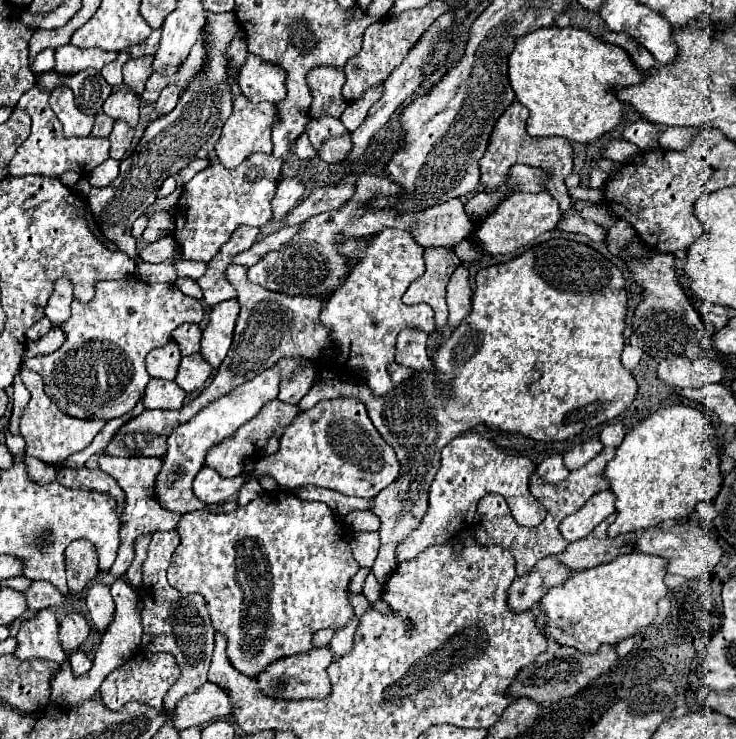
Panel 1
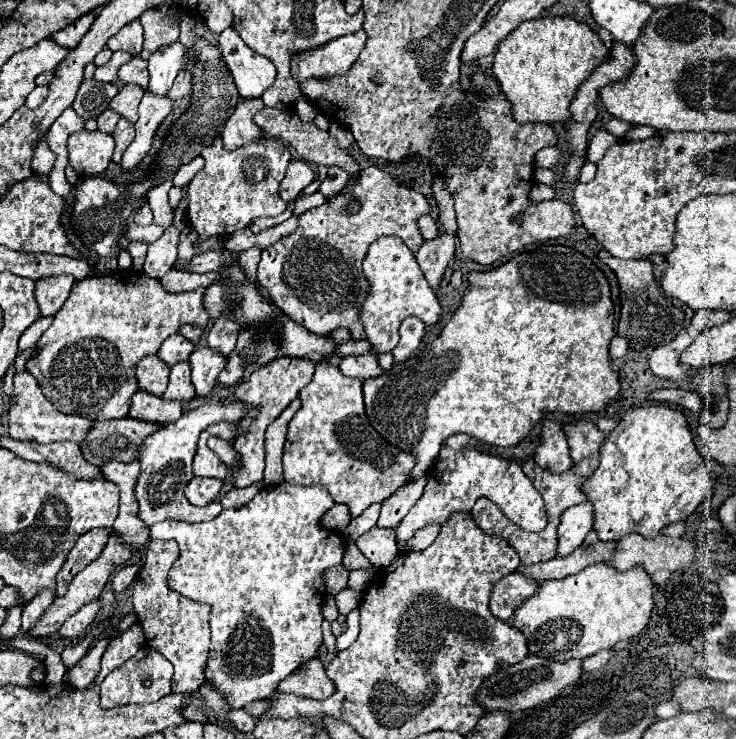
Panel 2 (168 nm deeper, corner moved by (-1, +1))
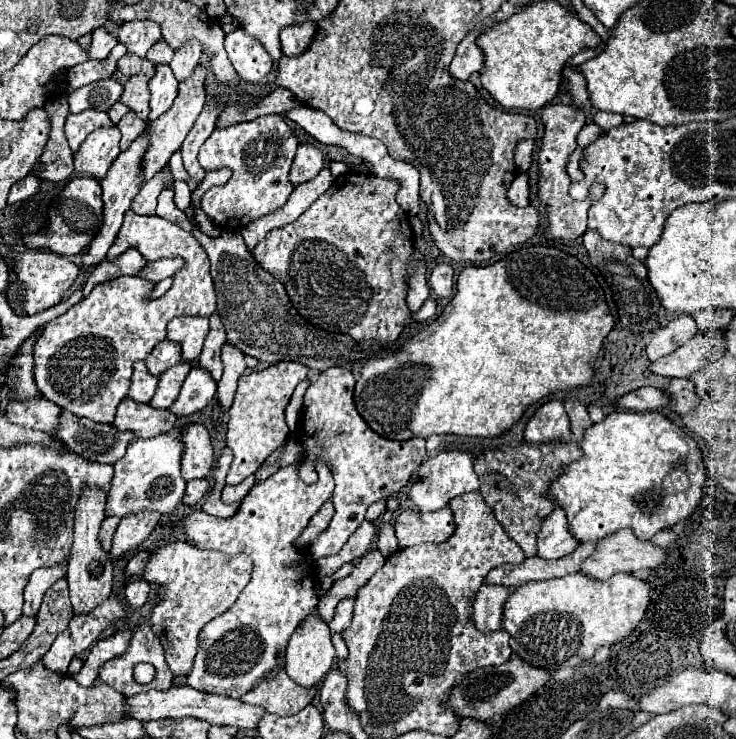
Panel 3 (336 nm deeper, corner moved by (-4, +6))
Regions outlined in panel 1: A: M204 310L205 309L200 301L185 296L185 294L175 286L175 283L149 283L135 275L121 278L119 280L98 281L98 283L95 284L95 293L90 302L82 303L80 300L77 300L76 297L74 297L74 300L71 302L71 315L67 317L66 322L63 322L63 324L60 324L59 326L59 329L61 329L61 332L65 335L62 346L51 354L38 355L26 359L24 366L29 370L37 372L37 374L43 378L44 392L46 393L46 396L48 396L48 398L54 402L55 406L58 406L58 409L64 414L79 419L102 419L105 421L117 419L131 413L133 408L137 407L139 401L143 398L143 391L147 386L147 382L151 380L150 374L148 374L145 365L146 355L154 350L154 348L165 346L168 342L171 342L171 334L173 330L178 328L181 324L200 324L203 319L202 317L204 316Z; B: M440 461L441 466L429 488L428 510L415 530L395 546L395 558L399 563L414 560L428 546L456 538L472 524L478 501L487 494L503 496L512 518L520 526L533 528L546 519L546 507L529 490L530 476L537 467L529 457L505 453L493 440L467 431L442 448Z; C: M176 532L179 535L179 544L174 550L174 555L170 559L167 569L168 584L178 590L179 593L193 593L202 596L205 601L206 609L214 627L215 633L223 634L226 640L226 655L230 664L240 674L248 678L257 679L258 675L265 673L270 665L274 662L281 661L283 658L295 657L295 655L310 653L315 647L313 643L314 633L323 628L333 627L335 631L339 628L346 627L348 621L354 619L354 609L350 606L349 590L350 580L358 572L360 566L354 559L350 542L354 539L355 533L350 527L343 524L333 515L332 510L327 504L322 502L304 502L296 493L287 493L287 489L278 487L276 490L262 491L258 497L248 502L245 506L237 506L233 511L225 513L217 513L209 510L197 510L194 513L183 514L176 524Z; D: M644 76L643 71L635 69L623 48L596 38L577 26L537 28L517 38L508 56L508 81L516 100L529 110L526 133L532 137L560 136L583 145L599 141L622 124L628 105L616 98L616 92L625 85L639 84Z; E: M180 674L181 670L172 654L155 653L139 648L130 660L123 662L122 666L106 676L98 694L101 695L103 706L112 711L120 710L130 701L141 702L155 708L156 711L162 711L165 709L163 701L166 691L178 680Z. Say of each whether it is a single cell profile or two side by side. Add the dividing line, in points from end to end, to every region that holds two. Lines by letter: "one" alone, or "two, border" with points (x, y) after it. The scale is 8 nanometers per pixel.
A: one
B: one
C: one
D: one
E: one

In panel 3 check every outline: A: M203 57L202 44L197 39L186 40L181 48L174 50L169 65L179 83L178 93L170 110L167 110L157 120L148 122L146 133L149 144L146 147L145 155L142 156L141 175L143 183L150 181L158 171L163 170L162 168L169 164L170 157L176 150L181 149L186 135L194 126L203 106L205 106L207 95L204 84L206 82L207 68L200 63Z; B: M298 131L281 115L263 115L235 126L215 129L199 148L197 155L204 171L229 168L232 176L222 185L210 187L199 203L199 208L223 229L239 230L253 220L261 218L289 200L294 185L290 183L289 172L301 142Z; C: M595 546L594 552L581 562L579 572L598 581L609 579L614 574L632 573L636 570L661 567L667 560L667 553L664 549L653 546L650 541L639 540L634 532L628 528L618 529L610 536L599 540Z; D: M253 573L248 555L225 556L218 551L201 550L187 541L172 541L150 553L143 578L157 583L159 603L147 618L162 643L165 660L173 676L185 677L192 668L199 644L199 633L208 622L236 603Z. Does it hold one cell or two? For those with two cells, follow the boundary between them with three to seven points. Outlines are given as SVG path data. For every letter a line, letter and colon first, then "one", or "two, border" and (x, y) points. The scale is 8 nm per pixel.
A: two, border (199, 62), (187, 77), (178, 82)
B: one
C: one
D: one

